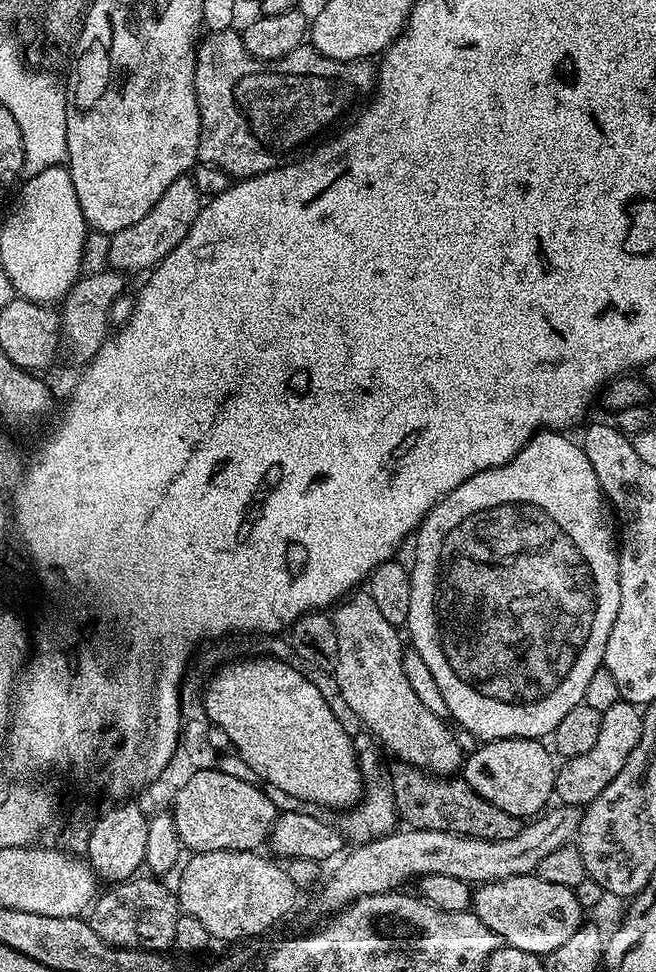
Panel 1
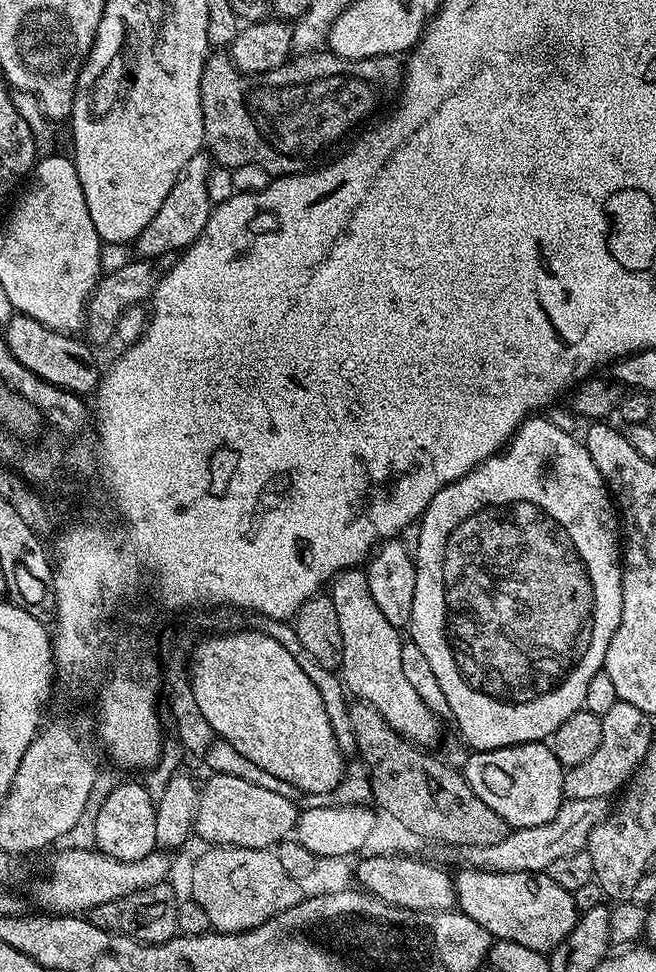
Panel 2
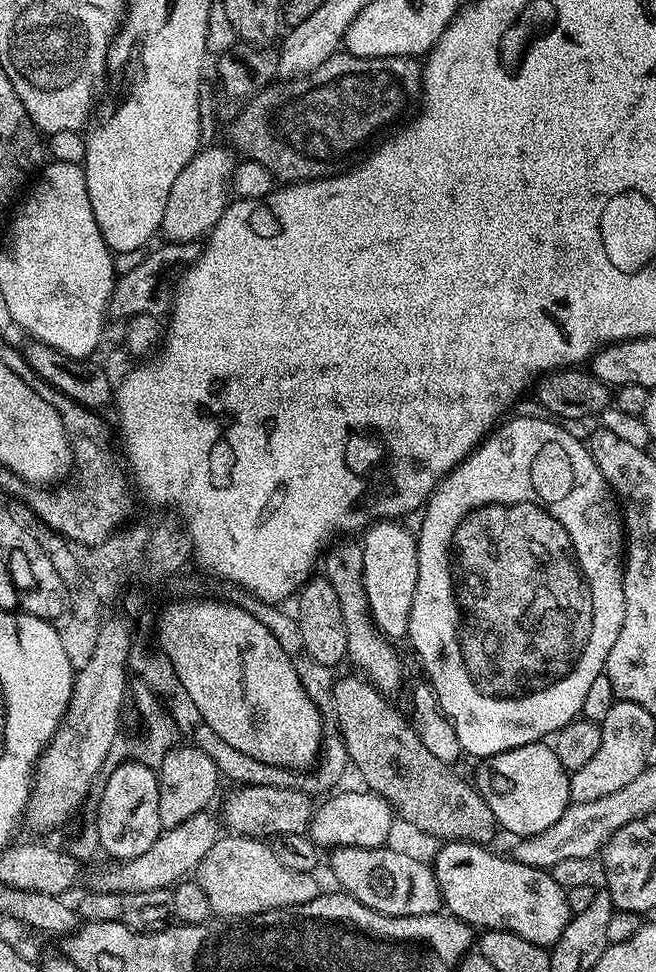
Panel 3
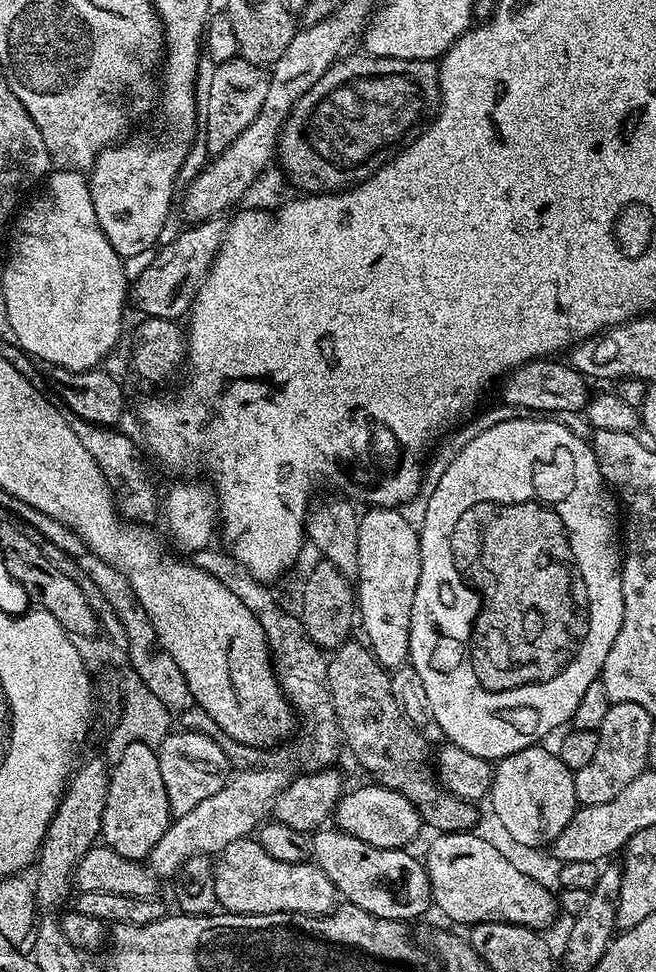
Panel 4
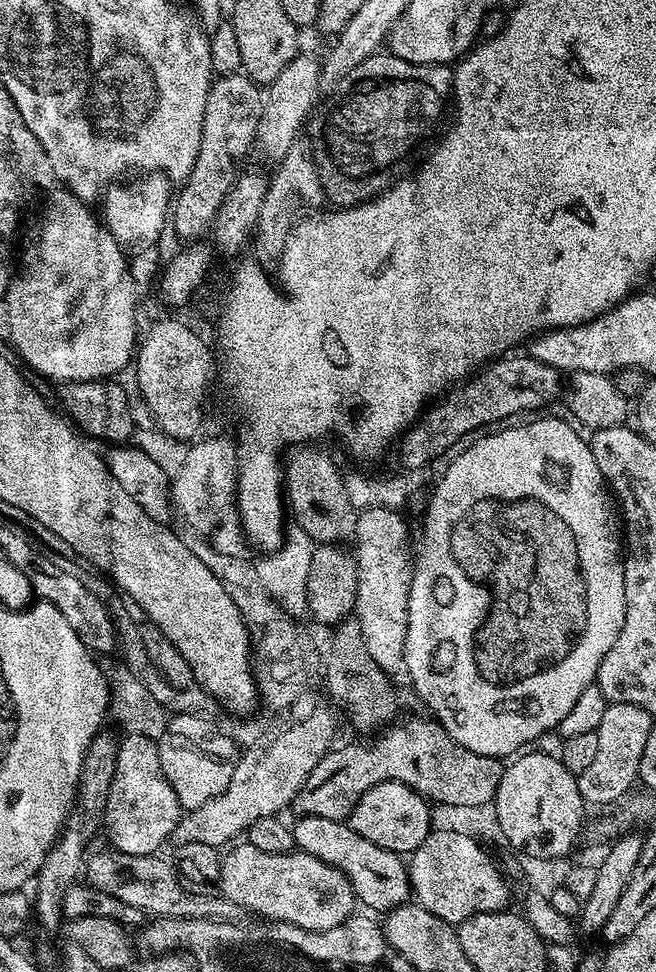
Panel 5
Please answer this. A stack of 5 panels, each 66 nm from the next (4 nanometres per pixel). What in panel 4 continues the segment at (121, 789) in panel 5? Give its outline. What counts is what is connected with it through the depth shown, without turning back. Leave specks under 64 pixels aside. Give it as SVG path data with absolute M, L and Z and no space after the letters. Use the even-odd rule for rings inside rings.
M142 741L126 747L120 759L111 765L105 812L102 814L100 836L107 847L131 860L143 861L154 850L158 838L166 834L174 817L158 770L156 748Z

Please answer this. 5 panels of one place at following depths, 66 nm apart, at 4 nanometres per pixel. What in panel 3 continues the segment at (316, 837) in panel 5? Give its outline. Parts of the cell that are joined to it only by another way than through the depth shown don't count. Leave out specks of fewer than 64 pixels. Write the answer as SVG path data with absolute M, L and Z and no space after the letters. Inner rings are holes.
M393 846L383 848L331 849L332 872L341 889L362 906L391 916L435 916L441 911L440 886L431 863L423 864L408 852L399 852Z

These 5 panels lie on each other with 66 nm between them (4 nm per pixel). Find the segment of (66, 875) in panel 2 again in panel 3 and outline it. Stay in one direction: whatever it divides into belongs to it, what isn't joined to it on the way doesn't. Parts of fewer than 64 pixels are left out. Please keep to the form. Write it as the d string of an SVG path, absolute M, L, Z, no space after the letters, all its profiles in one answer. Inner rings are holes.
M205 810L186 818L177 828L161 831L160 837L146 850L146 854L138 854L138 858L130 858L109 863L109 868L97 878L95 887L102 892L145 892L159 888L171 889L189 874L199 869L202 858L206 858L206 850L214 846L221 835L222 828L211 816L211 811Z

